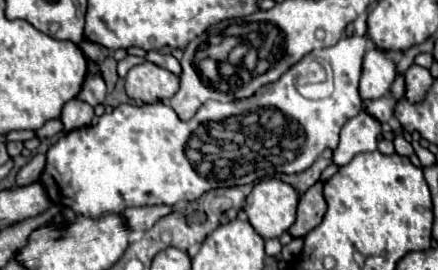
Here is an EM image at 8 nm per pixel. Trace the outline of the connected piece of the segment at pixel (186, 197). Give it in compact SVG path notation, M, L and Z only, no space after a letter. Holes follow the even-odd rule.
M343 35L343 37L341 37L341 39L339 39L339 41L337 41L337 43L335 43L335 45L331 45L331 47L325 47L325 49L315 49L315 51L311 51L311 53L309 53L309 55L305 55L305 57L303 57L303 59L301 59L301 61L299 61L299 63L295 63L295 65L293 65L293 67L291 67L291 69L289 69L289 71L287 71L287 73L285 73L285 75L281 75L281 77L279 77L279 79L277 79L277 81L275 81L275 83L269 83L269 85L265 85L265 87L261 87L261 89L259 89L259 91L257 91L257 93L255 93L255 95L251 95L251 97L247 97L247 99L243 99L243 101L231 101L231 103L221 103L221 101L213 101L213 99L209 99L209 101L207 101L207 103L205 103L205 105L203 105L203 107L201 107L201 109L199 109L199 111L197 111L197 115L195 115L195 117L193 117L193 119L189 119L189 121L181 121L181 119L179 119L179 117L177 117L177 113L175 113L175 111L173 111L173 109L171 109L171 105L167 105L167 103L163 103L163 101L155 101L155 103L145 103L145 105L129 105L129 103L125 103L125 105L119 105L119 107L115 107L115 109L113 109L113 111L109 111L109 113L105 113L105 115L101 115L101 117L99 117L99 121L97 121L97 125L91 125L91 127L83 127L83 129L75 129L75 131L71 131L71 133L67 133L67 135L65 135L65 137L61 137L61 139L59 139L59 141L57 141L57 143L55 143L55 145L51 145L51 147L49 147L49 151L47 151L47 163L45 163L45 169L43 169L43 173L41 173L41 179L39 179L39 181L41 181L41 185L43 185L43 187L45 187L45 191L47 191L47 197L49 197L49 199L51 199L51 203L53 203L53 205L59 205L59 207L69 207L69 209L73 209L73 211L75 211L75 213L79 213L79 215L83 215L83 217L91 217L91 219L99 219L99 217L103 217L103 215L109 215L109 213L115 213L115 215L117 215L117 213L121 213L121 211L125 211L125 209L127 209L127 207L143 207L143 205L175 205L175 203L179 203L179 201L197 201L197 199L199 199L199 197L201 197L201 195L203 195L203 193L207 193L207 191L211 191L211 189L217 189L217 187L235 187L235 185L247 185L247 183L255 183L255 181L261 181L261 179L265 179L265 177L273 177L273 175L277 175L277 173L301 173L301 171L305 171L305 169L309 169L309 167L311 167L311 165L313 165L313 161L315 161L315 159L319 159L319 157L321 157L321 153L323 153L323 151L325 151L325 149L335 149L335 147L337 147L337 145L339 145L339 131L341 131L341 127L343 127L343 125L345 125L345 123L347 123L347 121L349 121L349 119L353 119L353 117L355 117L355 115L357 115L357 113L359 113L359 111L361 111L361 109L363 109L363 105L361 105L361 97L359 97L359 79L361 79L361 71L363 71L363 55L365 55L365 47L367 47L367 37L361 37L361 35ZM318 59L320 59L320 60L324 60L324 61L327 61L327 63L329 63L329 65L331 65L331 69L332 69L332 73L333 73L333 86L334 86L334 89L333 89L333 93L332 93L332 94L331 94L331 95L330 95L330 96L328 96L328 97L325 97L325 98L321 98L321 99L311 99L311 98L307 98L307 97L304 97L304 96L302 96L302 95L299 95L299 93L297 93L297 88L296 88L296 84L297 84L297 85L299 85L299 86L303 86L303 85L307 85L307 84L317 84L317 83L321 83L321 82L324 82L324 81L325 81L325 80L326 80L326 79L327 79L327 73L326 73L326 70L325 70L325 69L323 69L323 70L321 70L321 69L319 69L319 65L317 65L317 63L319 63L319 61L317 61L317 60L318 60Z

